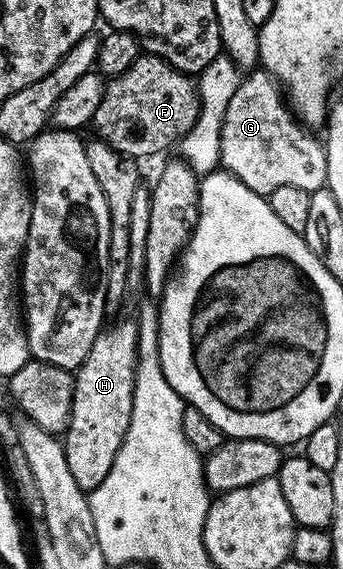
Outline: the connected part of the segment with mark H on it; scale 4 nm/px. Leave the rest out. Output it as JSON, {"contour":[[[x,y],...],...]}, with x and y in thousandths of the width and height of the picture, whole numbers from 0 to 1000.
{"contour":[[[391,559],[359,561],[350,568],[329,569],[327,575],[324,569],[303,573],[300,580],[289,583],[283,599],[271,599],[271,613],[259,613],[259,627],[248,627],[248,634],[216,654],[213,719],[181,782],[213,840],[224,845],[224,852],[236,852],[236,859],[257,866],[283,852],[294,852],[294,845],[306,845],[306,838],[318,838],[318,824],[329,824],[329,810],[341,803],[364,761],[376,754],[376,740],[388,726],[402,576],[402,566]]]}

